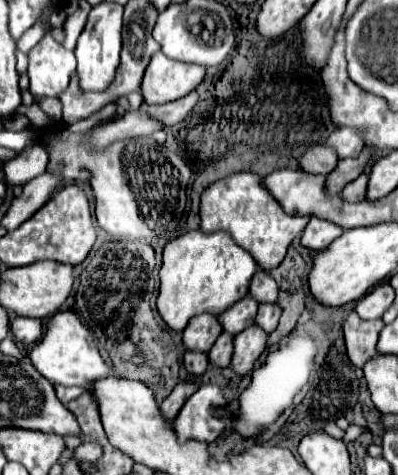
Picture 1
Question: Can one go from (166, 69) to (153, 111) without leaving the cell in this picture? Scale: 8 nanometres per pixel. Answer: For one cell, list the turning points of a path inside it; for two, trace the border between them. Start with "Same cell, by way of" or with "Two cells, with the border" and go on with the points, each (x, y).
Two cells, with the border (145, 104), (159, 105), (174, 102), (197, 90)

